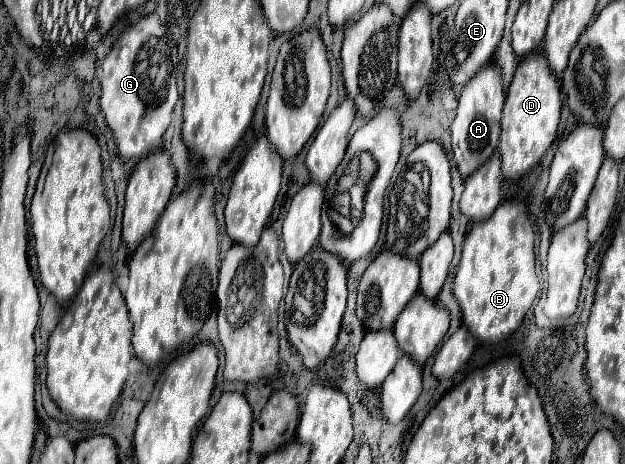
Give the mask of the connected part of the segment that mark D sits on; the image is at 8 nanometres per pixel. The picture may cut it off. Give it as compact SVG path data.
M529 53L519 63L513 81L507 89L507 101L501 119L501 171L505 179L519 179L531 167L539 163L543 153L551 147L557 135L559 115L561 115L561 91L547 59L541 53Z

